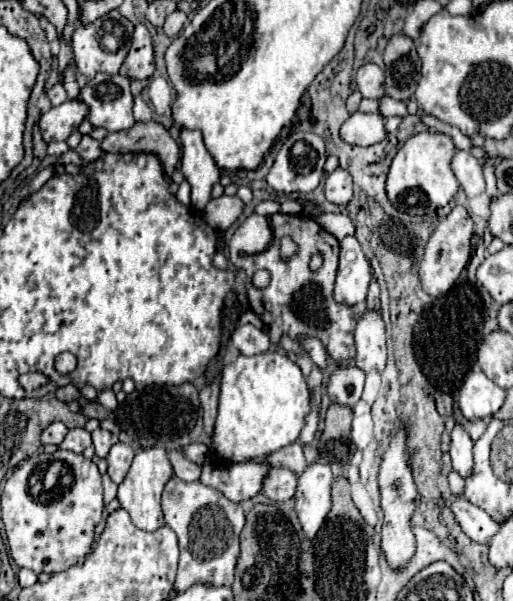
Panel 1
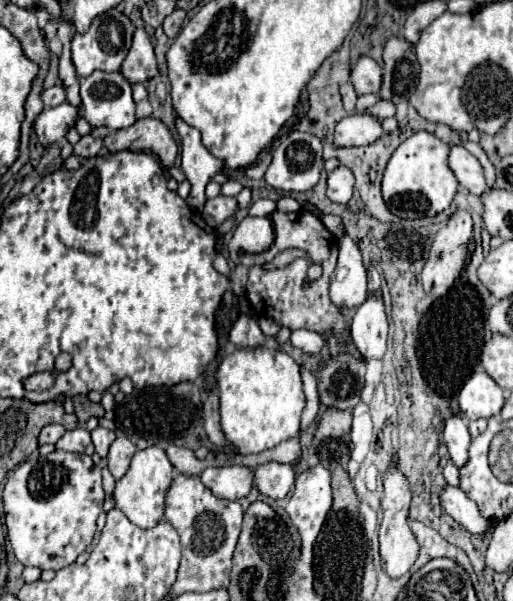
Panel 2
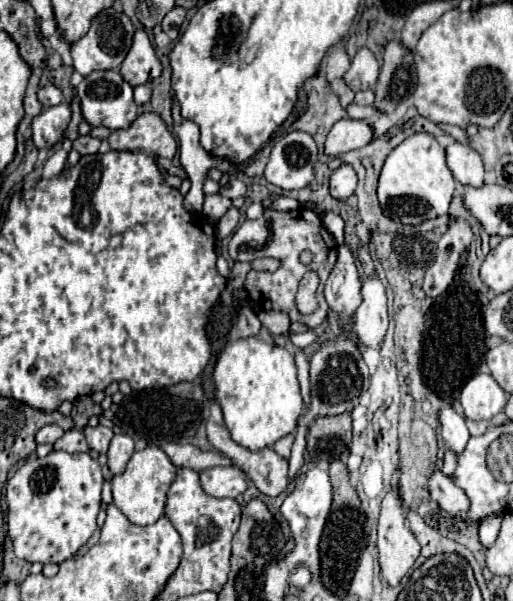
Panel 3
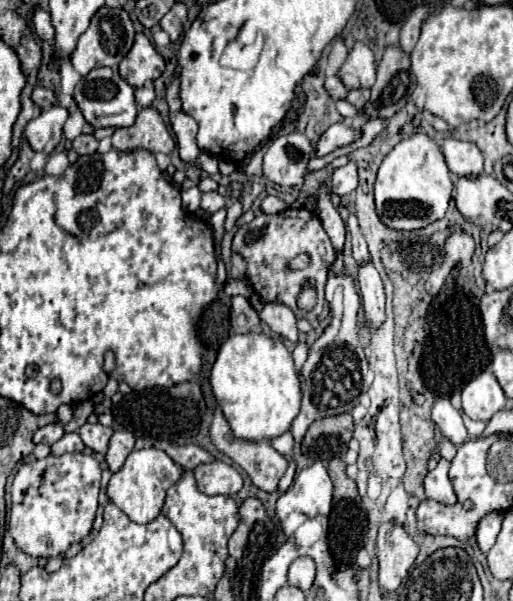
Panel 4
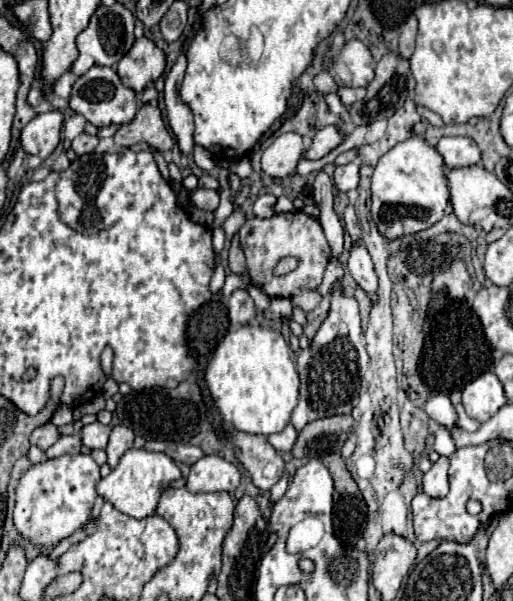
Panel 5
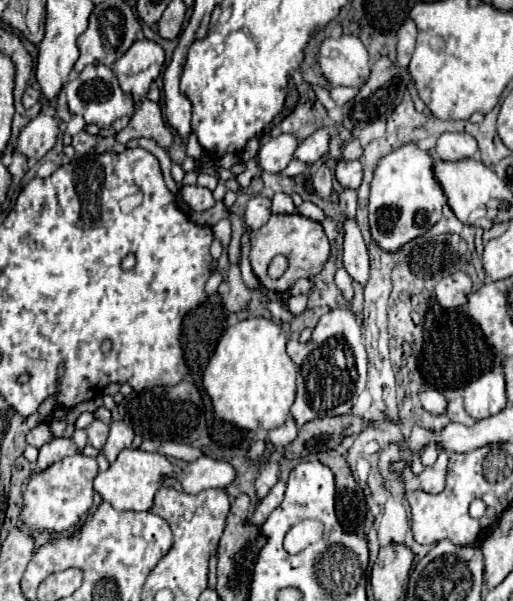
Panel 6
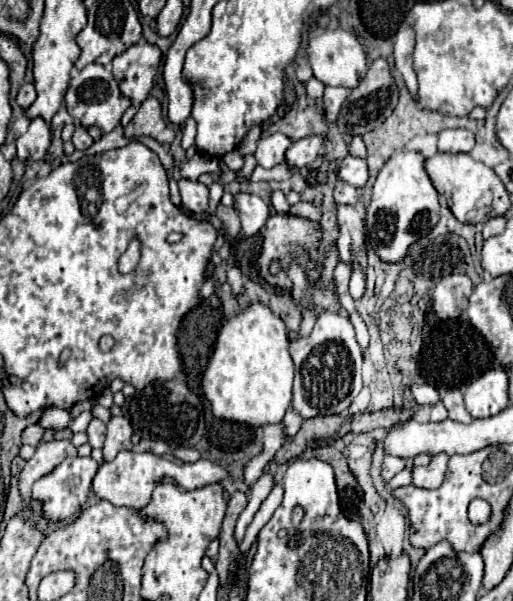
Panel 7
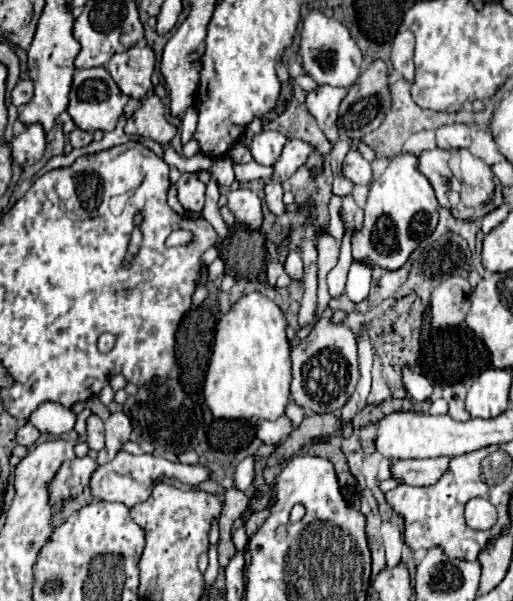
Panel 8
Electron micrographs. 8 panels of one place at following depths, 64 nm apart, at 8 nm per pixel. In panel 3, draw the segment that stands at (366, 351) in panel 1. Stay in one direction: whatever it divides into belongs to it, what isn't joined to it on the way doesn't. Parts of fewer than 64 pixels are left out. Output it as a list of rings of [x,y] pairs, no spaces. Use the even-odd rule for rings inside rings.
[[[370,274],[362,282],[362,304],[354,314],[354,334],[362,346],[380,348],[388,328],[386,290],[378,274]]]

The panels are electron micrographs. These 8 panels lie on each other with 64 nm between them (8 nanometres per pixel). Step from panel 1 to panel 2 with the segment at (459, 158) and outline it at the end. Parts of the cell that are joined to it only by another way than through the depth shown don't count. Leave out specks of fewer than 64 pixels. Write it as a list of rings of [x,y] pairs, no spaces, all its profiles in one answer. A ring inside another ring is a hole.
[[[454,144],[450,148],[448,156],[450,170],[458,178],[458,182],[474,196],[480,196],[486,190],[486,180],[484,180],[484,170],[476,156],[472,156],[464,146]]]

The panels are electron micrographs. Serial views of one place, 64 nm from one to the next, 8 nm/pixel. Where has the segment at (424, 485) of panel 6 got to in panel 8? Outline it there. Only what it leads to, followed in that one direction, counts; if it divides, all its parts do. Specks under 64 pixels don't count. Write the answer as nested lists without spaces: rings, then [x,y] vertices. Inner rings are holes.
[[[448,456],[428,460],[394,460],[390,464],[390,472],[392,478],[398,478],[408,486],[430,486],[448,470],[448,462]]]

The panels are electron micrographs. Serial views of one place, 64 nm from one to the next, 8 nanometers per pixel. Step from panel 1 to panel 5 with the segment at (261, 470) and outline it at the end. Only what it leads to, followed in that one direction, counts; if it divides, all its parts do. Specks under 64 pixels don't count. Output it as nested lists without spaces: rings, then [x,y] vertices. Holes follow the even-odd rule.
[[[204,456],[190,466],[186,488],[190,492],[234,492],[240,484],[240,472],[220,456]]]

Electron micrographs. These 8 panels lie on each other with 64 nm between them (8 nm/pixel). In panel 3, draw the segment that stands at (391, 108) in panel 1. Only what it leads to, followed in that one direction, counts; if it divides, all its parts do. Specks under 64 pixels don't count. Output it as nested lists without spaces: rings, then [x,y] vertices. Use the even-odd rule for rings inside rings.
[[[350,104],[344,110],[346,110],[346,114],[350,118],[354,118],[354,120],[366,120],[368,124],[372,124],[380,116],[380,112],[373,106],[356,106],[356,104]]]

